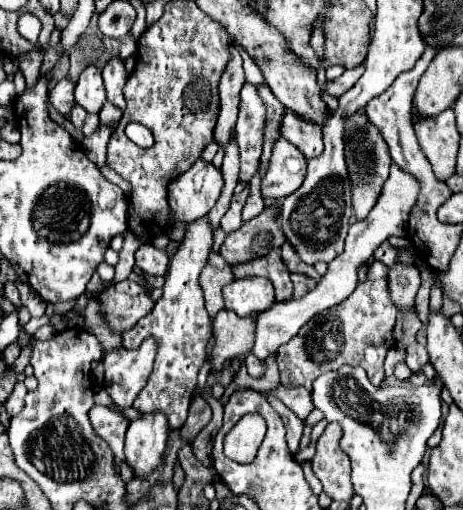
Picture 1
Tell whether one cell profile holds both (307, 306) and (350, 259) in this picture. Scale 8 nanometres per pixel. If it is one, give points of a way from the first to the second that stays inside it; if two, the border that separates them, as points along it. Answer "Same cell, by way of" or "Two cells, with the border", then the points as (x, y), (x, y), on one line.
Same cell, by way of (337, 288)

